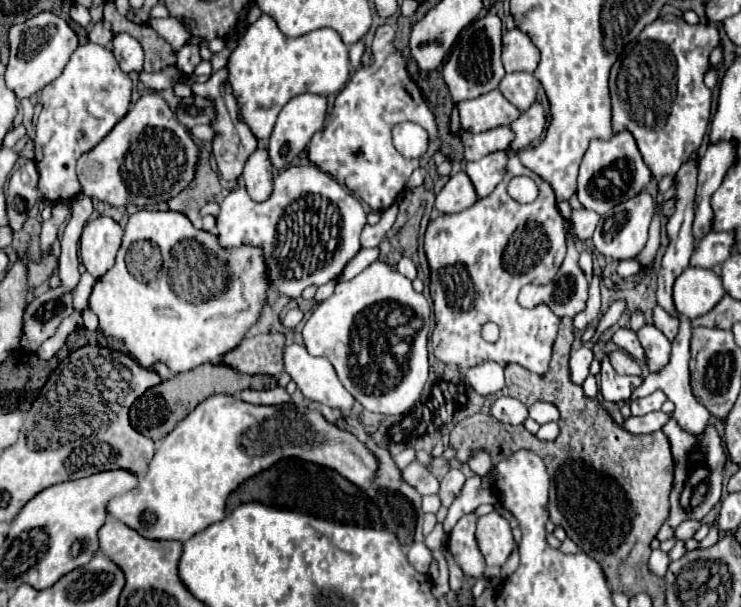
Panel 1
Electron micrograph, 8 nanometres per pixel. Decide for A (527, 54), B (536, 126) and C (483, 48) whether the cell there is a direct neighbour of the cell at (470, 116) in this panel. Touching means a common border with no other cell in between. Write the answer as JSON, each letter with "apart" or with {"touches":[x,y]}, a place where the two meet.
{"A":"apart","B":{"touches":[514,120]},"C":{"touches":[477,96]}}

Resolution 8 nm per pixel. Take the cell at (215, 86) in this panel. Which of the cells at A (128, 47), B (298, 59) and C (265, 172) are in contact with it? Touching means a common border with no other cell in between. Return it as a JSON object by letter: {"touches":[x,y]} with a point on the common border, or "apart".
{"A":"apart","B":{"touches":[237,108]},"C":{"touches":[248,159]}}

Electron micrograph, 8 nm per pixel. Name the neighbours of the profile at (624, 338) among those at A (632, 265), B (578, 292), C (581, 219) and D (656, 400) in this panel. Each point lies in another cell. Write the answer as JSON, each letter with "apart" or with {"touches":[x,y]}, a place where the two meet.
{"A":"apart","B":"apart","C":"apart","D":"apart"}

